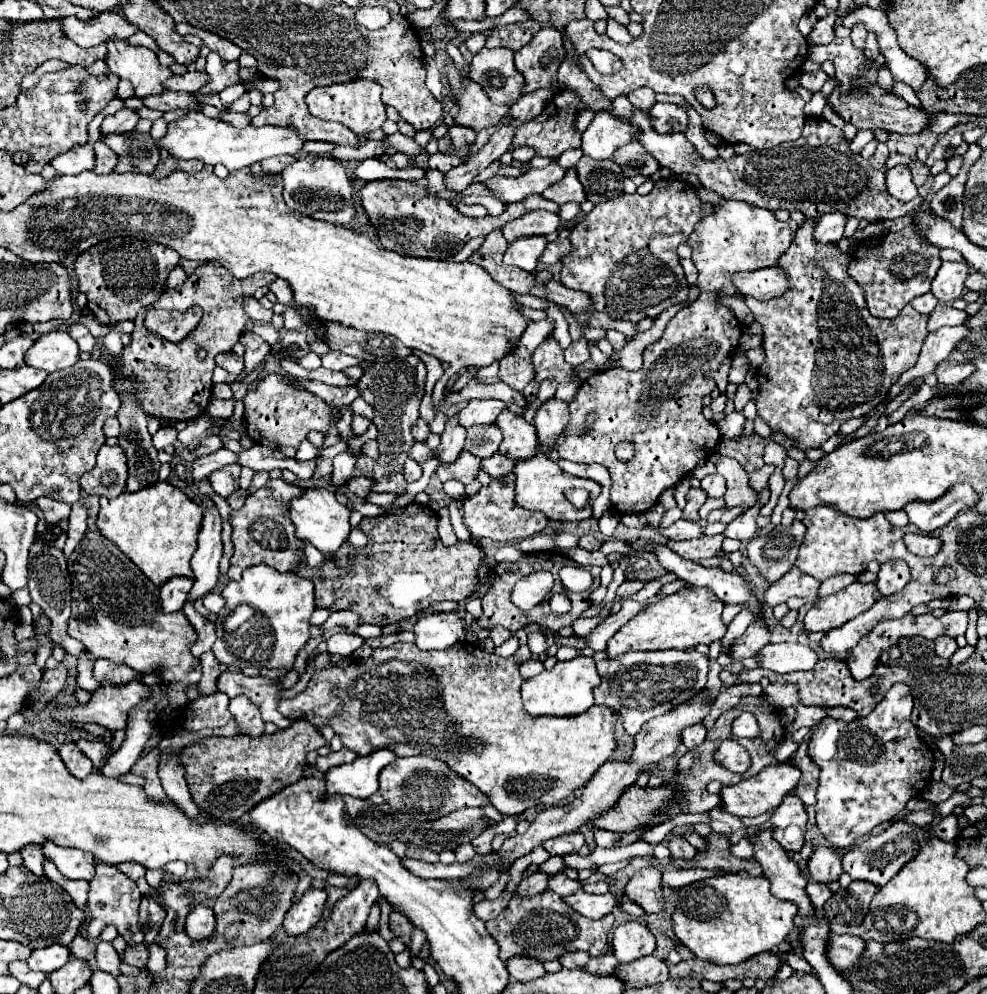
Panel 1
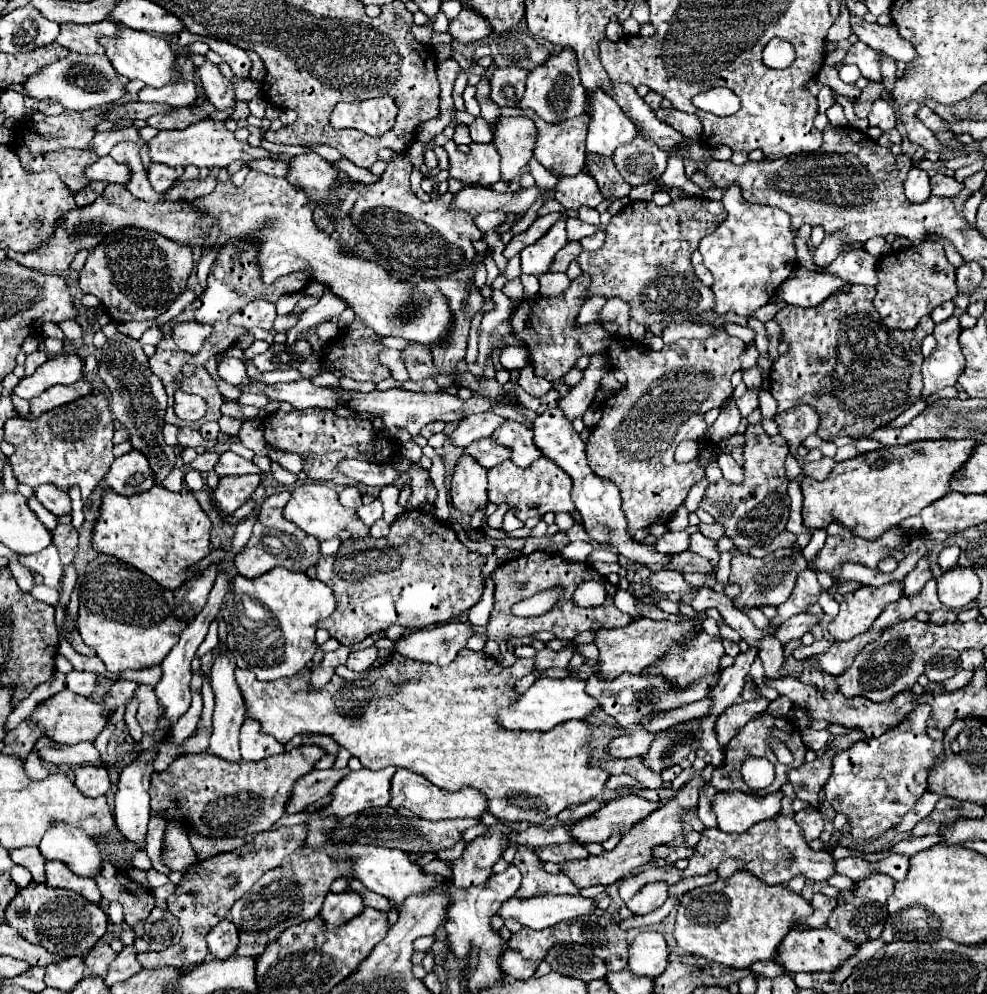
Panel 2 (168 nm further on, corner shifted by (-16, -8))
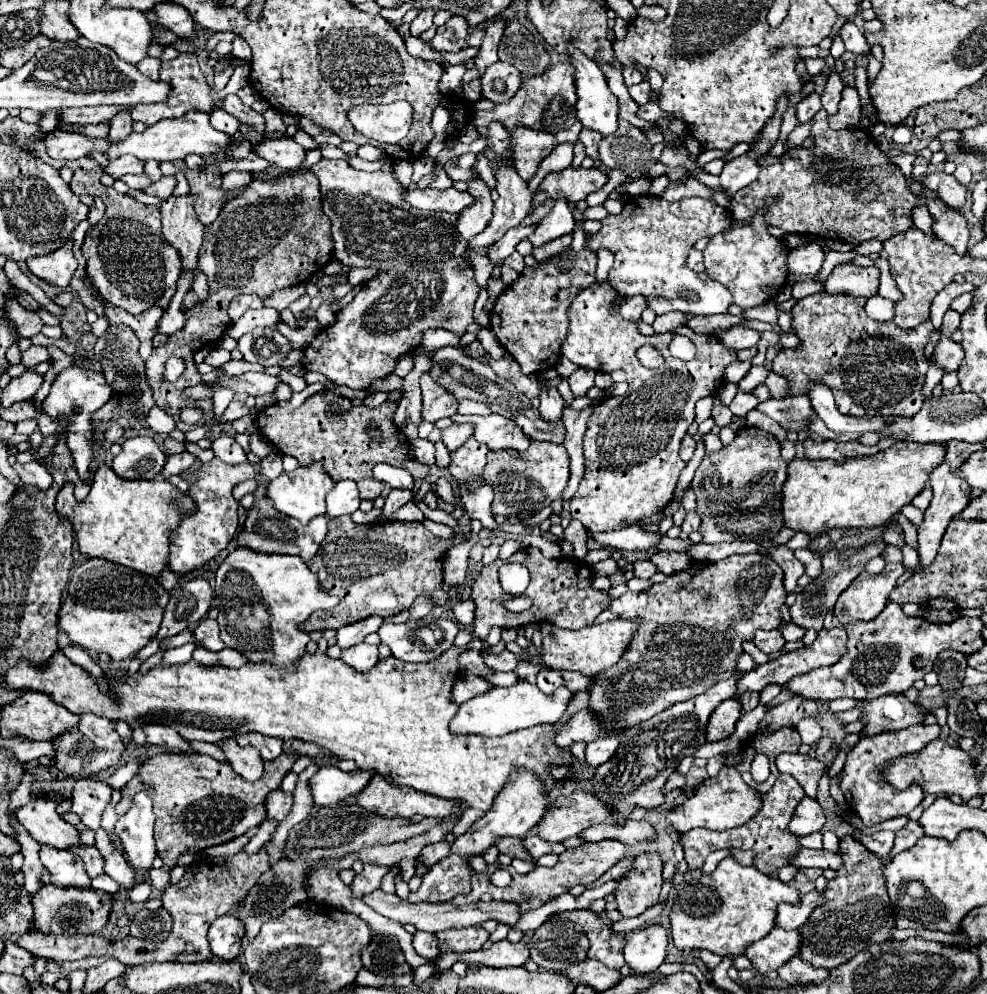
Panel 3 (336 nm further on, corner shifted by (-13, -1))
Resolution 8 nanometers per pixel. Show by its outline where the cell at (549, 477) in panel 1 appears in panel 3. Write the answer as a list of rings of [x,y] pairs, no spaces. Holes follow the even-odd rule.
[[[531,441],[529,449],[519,453],[519,451],[489,451],[487,455],[487,465],[483,469],[483,479],[493,487],[495,491],[495,501],[493,501],[493,513],[499,517],[511,517],[517,513],[527,513],[527,511],[539,511],[547,505],[551,505],[555,499],[561,497],[563,489],[567,487],[570,476],[570,458],[563,445],[555,443],[545,443],[545,441]]]

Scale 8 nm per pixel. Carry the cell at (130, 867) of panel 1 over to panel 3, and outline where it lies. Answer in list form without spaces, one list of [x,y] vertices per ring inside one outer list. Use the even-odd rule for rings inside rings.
[[[151,869],[149,871],[149,881],[157,891],[165,891],[169,887],[169,873],[163,869]]]

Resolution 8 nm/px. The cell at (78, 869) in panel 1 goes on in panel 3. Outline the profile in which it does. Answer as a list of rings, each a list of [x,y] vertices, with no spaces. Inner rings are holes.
[[[31,795],[31,801],[27,805],[17,807],[13,811],[13,817],[41,845],[51,845],[57,849],[69,849],[71,845],[81,847],[79,831],[55,811],[55,805],[57,801],[45,795],[39,797]]]

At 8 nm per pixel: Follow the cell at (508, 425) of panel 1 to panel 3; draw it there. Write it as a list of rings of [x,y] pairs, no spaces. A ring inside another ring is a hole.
[[[455,413],[451,417],[453,423],[471,423],[473,425],[473,437],[479,443],[485,443],[489,449],[497,451],[497,449],[517,449],[517,451],[525,451],[529,447],[529,437],[517,427],[517,423],[513,423],[511,419],[491,413],[489,417],[481,417],[481,415],[459,415]]]

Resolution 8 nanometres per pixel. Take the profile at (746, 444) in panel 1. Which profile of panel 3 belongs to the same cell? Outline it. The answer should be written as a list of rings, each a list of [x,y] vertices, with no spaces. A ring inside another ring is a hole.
[[[743,427],[735,439],[717,453],[705,455],[693,477],[693,491],[697,495],[695,513],[701,519],[699,533],[703,543],[723,541],[771,541],[781,529],[781,487],[787,479],[787,463],[781,457],[779,441],[757,427]],[[753,497],[753,505],[735,511],[739,503]]]

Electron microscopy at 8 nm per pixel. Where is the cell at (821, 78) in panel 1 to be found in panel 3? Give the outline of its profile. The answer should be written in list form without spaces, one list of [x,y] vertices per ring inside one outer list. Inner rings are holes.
[[[811,93],[807,99],[803,99],[801,103],[797,103],[797,107],[795,107],[797,113],[795,113],[795,115],[797,115],[799,125],[811,121],[813,115],[815,115],[819,109],[821,109],[821,101],[819,101],[819,95],[817,95],[817,93]]]

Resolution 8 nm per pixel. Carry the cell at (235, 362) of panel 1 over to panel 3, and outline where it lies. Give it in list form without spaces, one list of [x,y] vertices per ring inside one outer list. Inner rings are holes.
[[[217,347],[217,349],[211,349],[207,355],[205,355],[205,363],[209,363],[211,367],[221,367],[223,363],[227,363],[231,359],[229,351]]]

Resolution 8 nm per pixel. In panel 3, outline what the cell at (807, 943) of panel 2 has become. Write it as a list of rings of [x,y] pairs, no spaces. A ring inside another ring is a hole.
[[[773,927],[769,935],[747,947],[745,955],[759,973],[769,973],[785,965],[793,955],[799,953],[801,935],[799,931],[785,931]]]

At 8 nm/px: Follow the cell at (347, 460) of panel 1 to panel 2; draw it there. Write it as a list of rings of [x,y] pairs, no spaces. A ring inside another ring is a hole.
[[[346,486],[342,492],[340,492],[340,502],[342,506],[350,506],[354,510],[358,510],[362,506],[362,500],[360,500],[360,490],[356,486]]]

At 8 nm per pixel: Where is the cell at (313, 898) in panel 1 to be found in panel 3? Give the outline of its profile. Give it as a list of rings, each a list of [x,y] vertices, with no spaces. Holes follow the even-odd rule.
[[[365,863],[365,869],[355,877],[351,889],[355,897],[363,897],[375,889],[379,889],[381,879],[391,871],[391,867],[383,867],[377,863]]]

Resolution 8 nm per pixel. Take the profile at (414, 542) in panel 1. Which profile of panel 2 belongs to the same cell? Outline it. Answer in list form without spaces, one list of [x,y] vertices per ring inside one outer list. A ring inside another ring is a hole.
[[[408,510],[392,522],[390,534],[386,538],[350,538],[340,544],[340,550],[334,556],[322,556],[316,566],[306,570],[306,574],[330,586],[338,600],[338,608],[326,620],[320,620],[318,628],[328,630],[330,636],[336,638],[340,644],[354,646],[366,636],[382,632],[394,624],[410,630],[422,630],[462,616],[482,596],[484,564],[484,556],[470,552],[458,540],[456,532],[448,524],[442,524],[432,512]]]

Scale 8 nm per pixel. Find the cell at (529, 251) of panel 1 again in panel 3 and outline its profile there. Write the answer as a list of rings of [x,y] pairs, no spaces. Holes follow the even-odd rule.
[[[557,199],[551,213],[537,225],[537,231],[529,235],[529,241],[533,243],[533,247],[541,247],[547,241],[573,233],[573,227],[575,227],[575,219],[573,219],[567,199]]]

